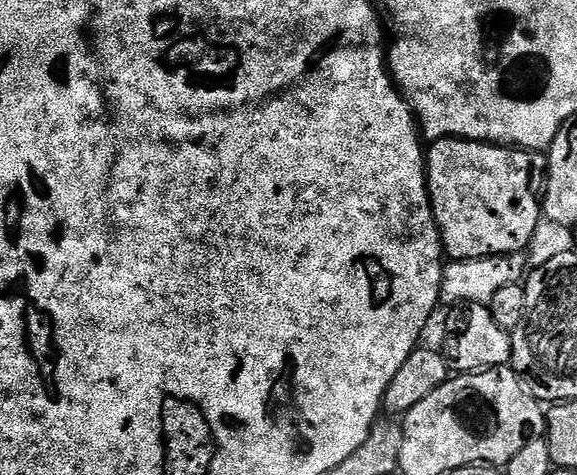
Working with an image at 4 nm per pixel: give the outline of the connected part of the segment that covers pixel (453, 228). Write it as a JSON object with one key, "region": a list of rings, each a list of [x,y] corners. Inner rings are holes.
{"region":[[[447,138],[433,141],[426,152],[426,188],[430,192],[430,205],[434,211],[434,221],[440,230],[443,253],[450,260],[479,260],[489,256],[512,256],[526,250],[522,248],[529,246],[530,239],[538,232],[538,219],[541,221],[544,216],[544,204],[540,197],[544,192],[544,177],[547,171],[548,160],[541,152],[526,151],[513,146],[484,144],[481,140]]]}

